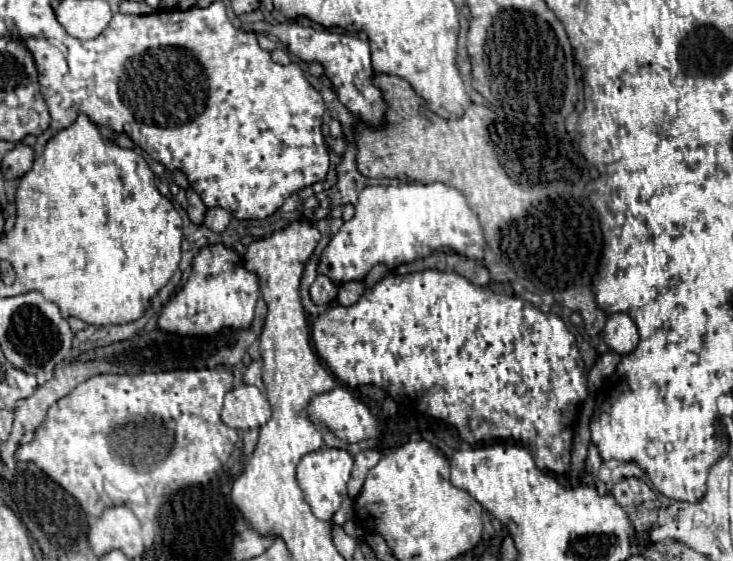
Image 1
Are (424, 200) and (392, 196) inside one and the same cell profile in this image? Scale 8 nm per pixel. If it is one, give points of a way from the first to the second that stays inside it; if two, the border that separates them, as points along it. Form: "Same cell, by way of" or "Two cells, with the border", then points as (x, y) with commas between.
Same cell, by way of (408, 197)

